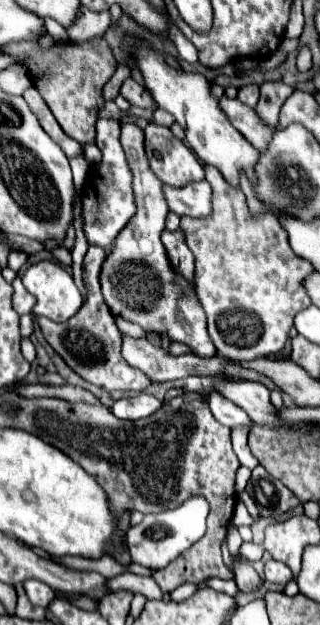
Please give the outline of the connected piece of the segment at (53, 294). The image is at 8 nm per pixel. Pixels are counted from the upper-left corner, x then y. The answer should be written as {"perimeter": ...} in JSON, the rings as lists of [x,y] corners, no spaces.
{"perimeter":[[[54,259],[38,261],[26,269],[22,283],[38,301],[34,315],[44,315],[52,321],[70,319],[82,305],[82,297],[72,281],[72,275]]]}

